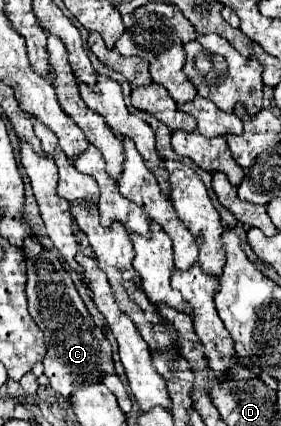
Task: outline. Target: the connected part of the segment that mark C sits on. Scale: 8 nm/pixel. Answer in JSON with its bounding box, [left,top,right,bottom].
[24,237,114,399]

